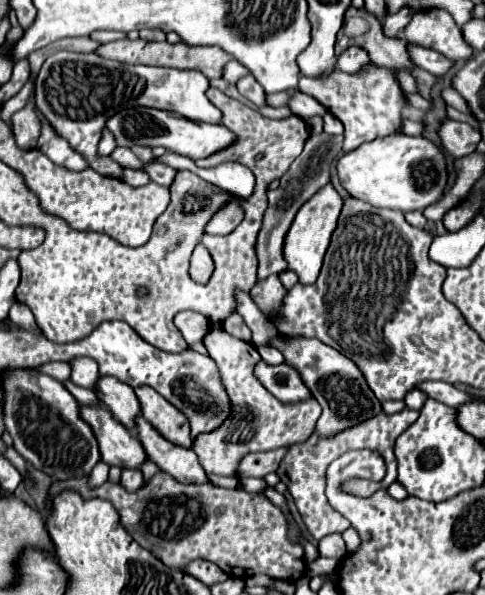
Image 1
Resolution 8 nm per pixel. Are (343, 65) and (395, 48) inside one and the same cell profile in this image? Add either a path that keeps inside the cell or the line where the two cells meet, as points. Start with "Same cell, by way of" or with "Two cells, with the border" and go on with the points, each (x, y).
Two cells, with the border (337, 56), (340, 56), (346, 49), (348, 49), (348, 47), (358, 46), (364, 49), (364, 51), (367, 51), (371, 64)

